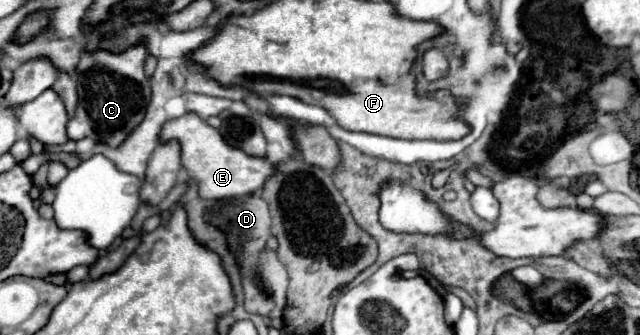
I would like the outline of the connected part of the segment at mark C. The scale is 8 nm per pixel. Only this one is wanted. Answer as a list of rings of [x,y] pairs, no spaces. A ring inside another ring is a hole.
[[[140,42],[128,50],[114,54],[108,50],[82,50],[80,62],[76,66],[76,86],[78,86],[78,114],[68,122],[68,138],[82,140],[94,138],[106,142],[112,148],[120,146],[128,134],[144,120],[150,102],[150,78],[144,74],[148,50]]]

